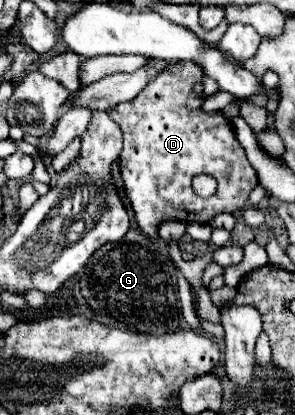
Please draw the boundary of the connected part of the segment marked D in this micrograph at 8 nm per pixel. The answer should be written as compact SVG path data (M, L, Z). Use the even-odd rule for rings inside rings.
M172 62L172 68L166 68L152 84L148 84L144 92L140 92L140 96L136 96L128 104L118 104L116 108L112 108L112 112L108 112L110 118L120 126L124 136L124 148L120 154L120 174L124 180L124 192L132 204L140 230L152 238L158 236L158 226L164 220L208 224L220 212L232 214L246 204L248 194L258 186L258 174L250 166L244 148L236 140L230 120L224 118L220 112L206 114L200 110L202 98L192 92L192 86L196 82L202 82L202 74L204 72L200 72L196 64ZM196 174L210 174L216 178L218 190L214 196L200 198L194 194L190 184Z

